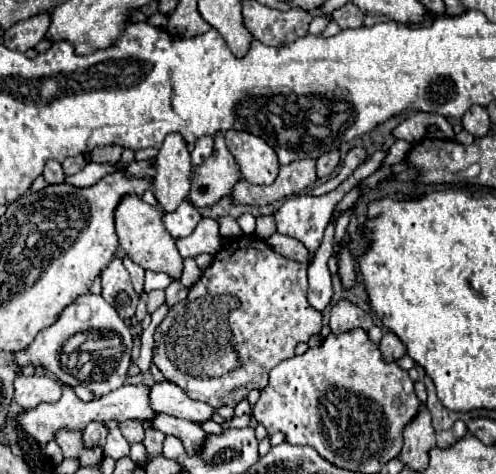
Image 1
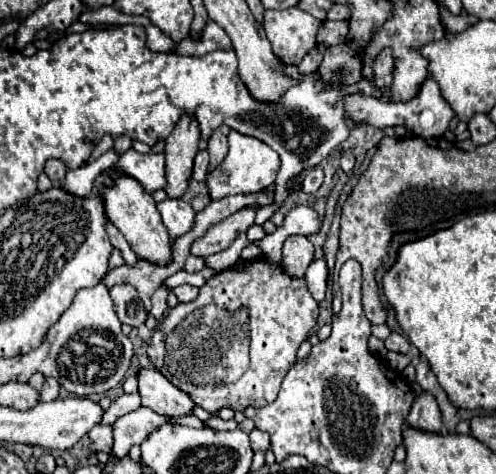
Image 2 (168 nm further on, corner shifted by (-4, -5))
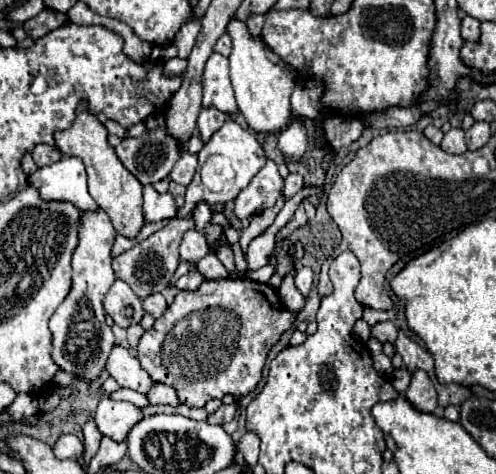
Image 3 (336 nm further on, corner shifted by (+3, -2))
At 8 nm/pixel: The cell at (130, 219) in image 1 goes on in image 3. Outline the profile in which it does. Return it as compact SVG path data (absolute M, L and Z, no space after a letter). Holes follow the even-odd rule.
M84 102L78 108L78 116L68 130L56 132L56 146L62 154L82 158L88 172L88 192L96 200L96 204L108 214L112 226L124 238L136 238L144 228L144 210L142 210L142 184L122 166L116 158L114 148L108 146L108 132L98 122L96 116L88 114Z

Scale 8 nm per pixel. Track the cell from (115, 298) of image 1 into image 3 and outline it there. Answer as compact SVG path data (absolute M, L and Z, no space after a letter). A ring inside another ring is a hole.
M116 280L112 284L112 288L108 290L108 294L104 298L104 308L112 316L112 320L122 328L138 324L144 316L142 300L122 280Z

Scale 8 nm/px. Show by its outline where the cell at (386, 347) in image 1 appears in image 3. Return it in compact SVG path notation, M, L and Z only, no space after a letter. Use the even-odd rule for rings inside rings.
M388 320L388 322L380 322L380 324L372 326L372 336L374 336L376 340L380 340L382 344L384 344L384 342L394 344L396 338L398 338L398 330L396 330L396 326Z

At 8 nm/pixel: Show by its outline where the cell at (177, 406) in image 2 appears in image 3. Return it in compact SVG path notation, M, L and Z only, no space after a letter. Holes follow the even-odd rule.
M114 346L112 348L112 354L108 358L108 366L106 370L110 372L112 378L116 378L116 382L122 386L122 388L130 388L130 390L136 390L140 394L148 394L152 390L152 386L156 384L150 374L140 366L138 358L122 348L122 346Z

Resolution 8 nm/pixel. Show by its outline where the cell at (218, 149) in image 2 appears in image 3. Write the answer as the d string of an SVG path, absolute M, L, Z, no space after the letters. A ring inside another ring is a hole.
M202 108L200 116L198 116L198 134L202 142L208 142L212 138L212 134L216 130L220 130L220 126L226 122L226 114L222 114L216 108Z

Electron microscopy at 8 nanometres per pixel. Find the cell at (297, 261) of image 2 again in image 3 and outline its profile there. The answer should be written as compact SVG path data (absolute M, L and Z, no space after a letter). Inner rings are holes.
M292 266L292 270L282 278L282 284L278 288L278 294L280 294L280 300L284 302L284 306L292 312L298 312L304 308L304 296L300 294L300 290L296 288L294 284L294 278L296 278L296 268Z

